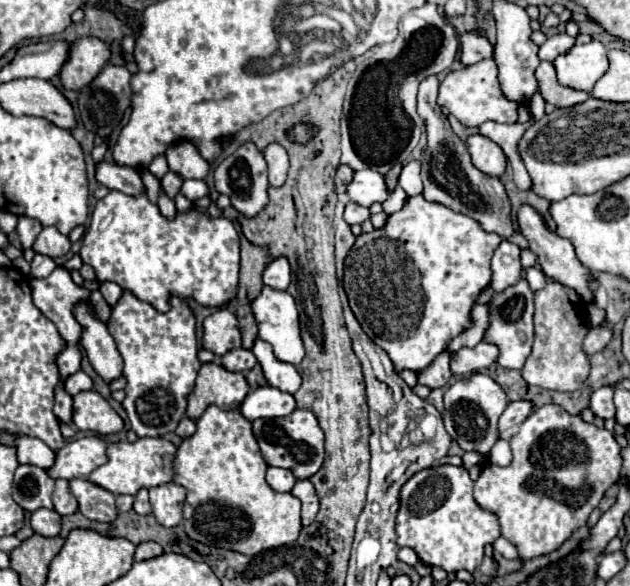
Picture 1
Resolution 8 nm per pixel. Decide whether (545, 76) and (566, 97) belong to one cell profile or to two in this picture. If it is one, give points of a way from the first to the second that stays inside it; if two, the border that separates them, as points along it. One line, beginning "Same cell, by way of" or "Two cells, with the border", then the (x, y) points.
Same cell, by way of (553, 91)

